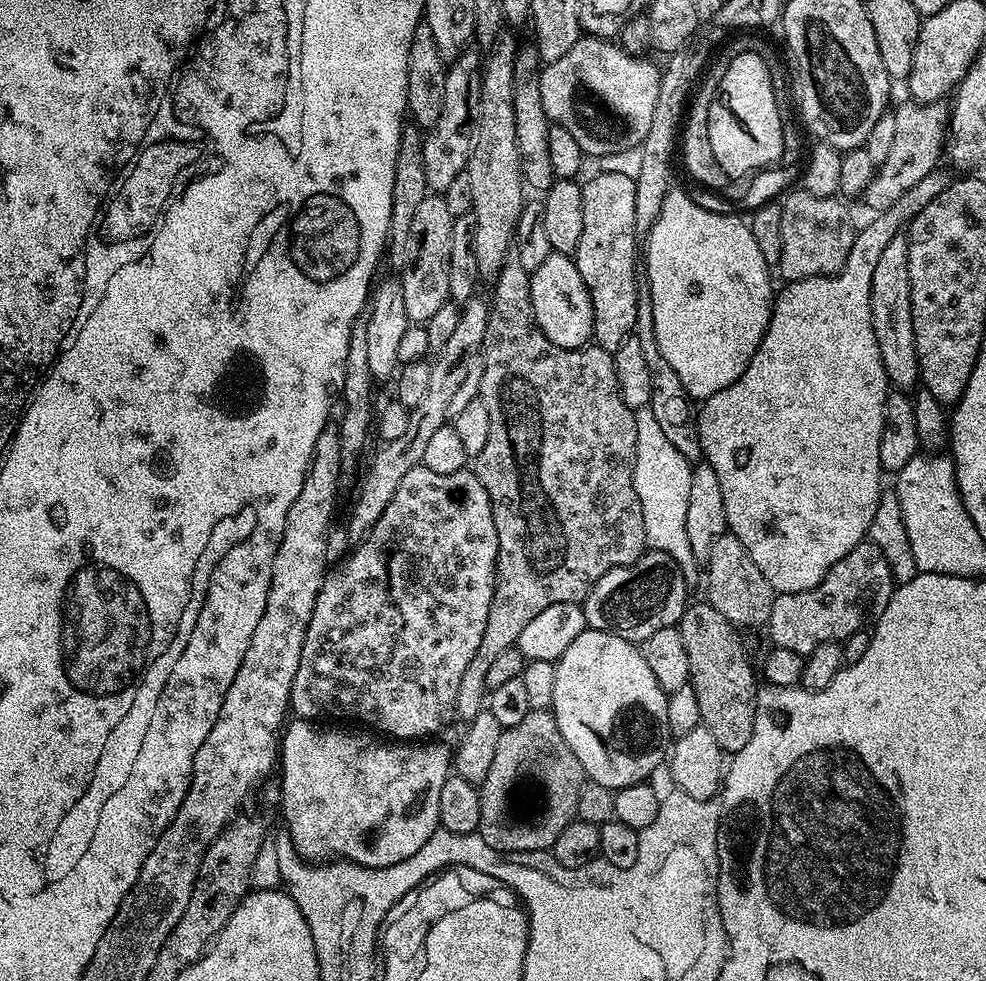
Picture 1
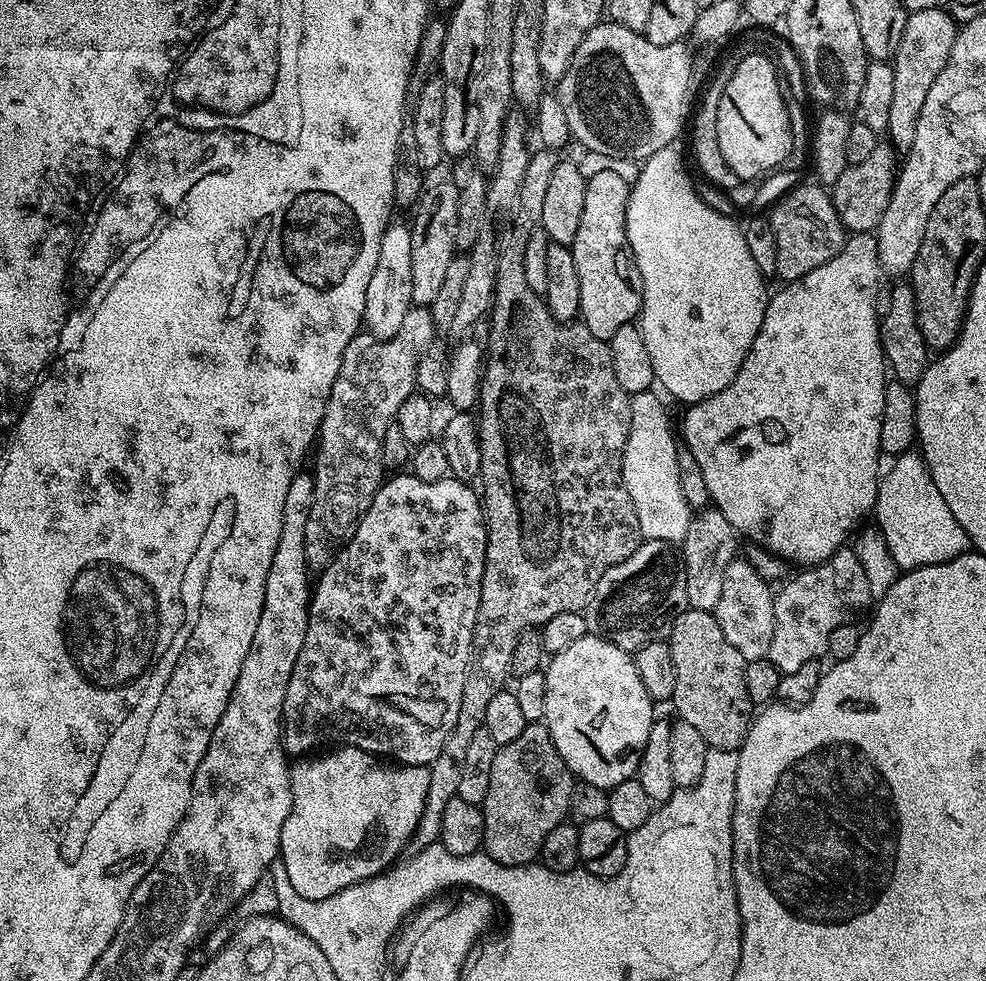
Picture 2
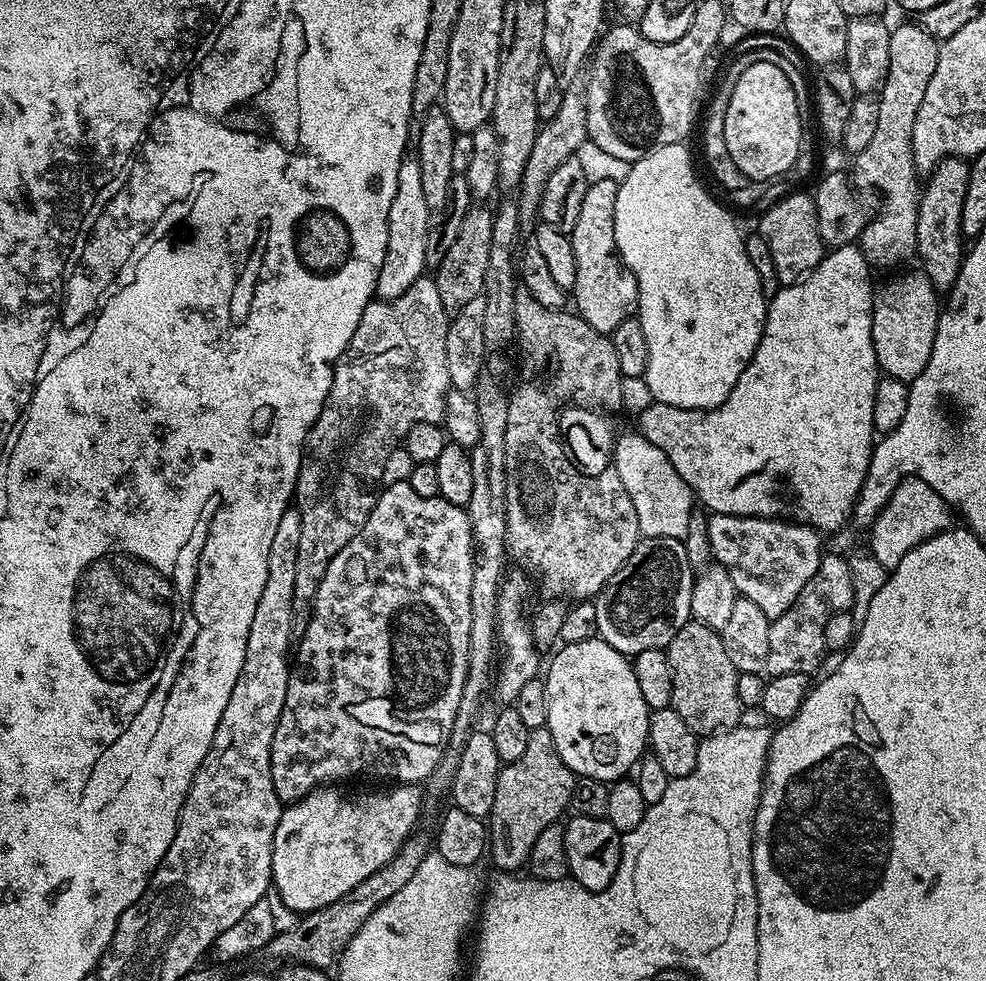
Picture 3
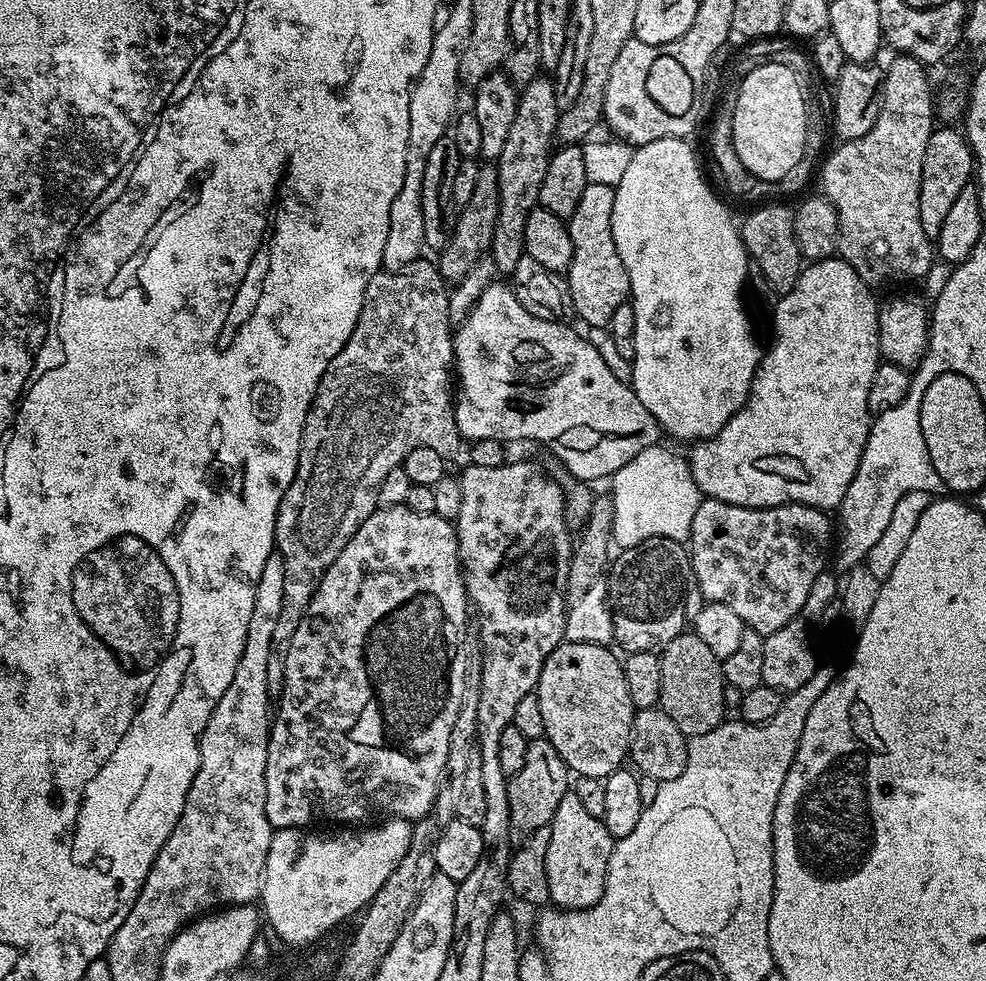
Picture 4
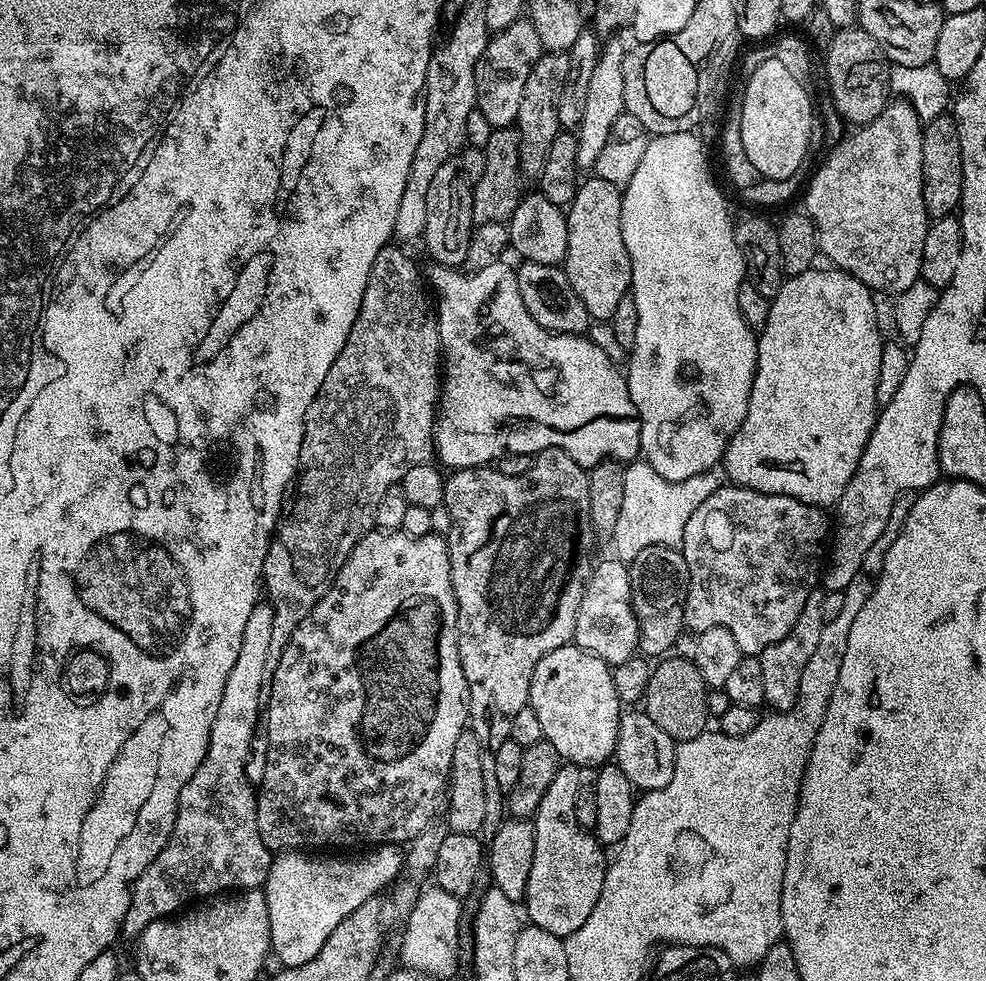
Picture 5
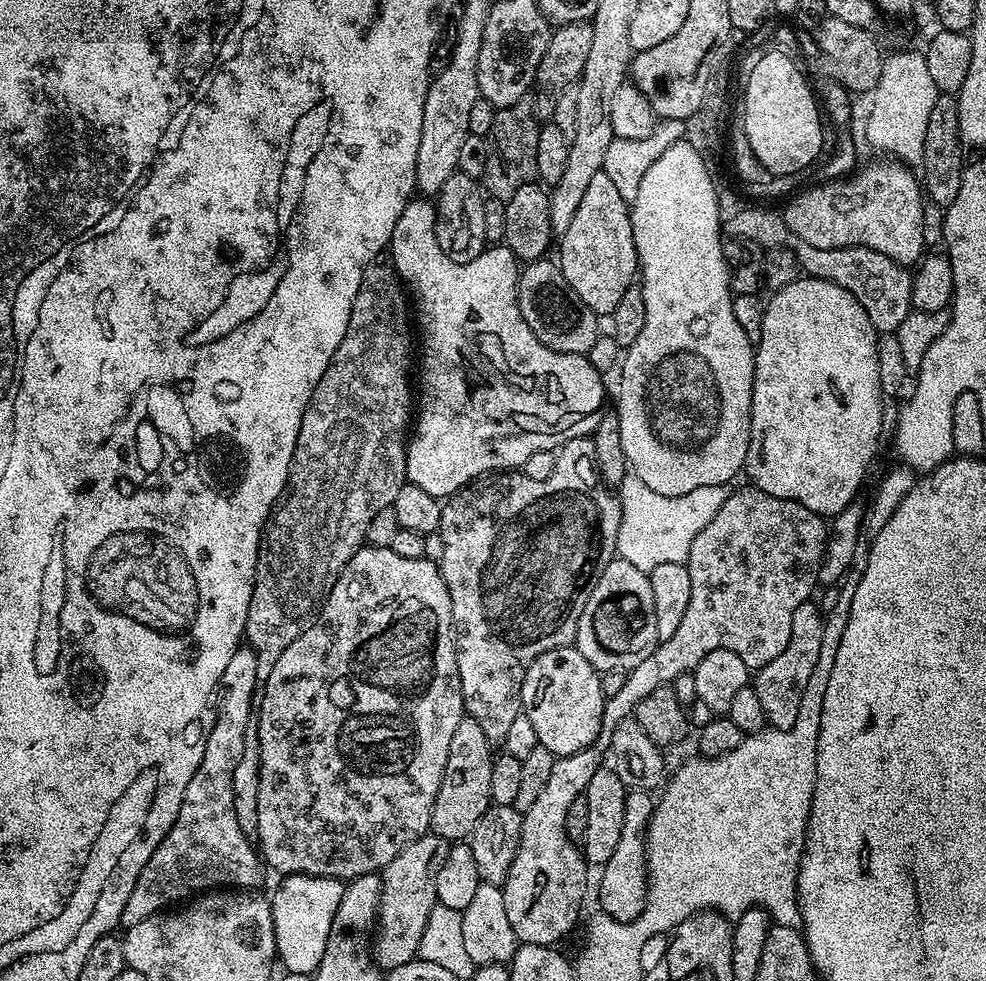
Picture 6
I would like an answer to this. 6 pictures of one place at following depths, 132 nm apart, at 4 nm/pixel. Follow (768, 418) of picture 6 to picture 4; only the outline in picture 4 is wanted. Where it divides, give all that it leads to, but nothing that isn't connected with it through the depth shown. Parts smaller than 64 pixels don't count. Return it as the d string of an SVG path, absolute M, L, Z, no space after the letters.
M829 258L827 260L811 261L801 271L788 292L783 293L775 301L772 312L772 345L767 345L766 351L760 357L760 369L752 380L752 389L748 401L740 407L708 440L698 440L691 445L692 453L687 453L688 465L692 467L694 482L700 487L701 493L709 500L730 502L734 506L747 508L773 508L783 504L805 504L811 508L821 510L839 509L842 498L846 498L846 490L850 482L854 482L854 474L858 474L858 462L862 462L862 450L866 450L868 430L872 426L873 417L868 411L868 395L870 394L870 381L874 379L874 370L882 362L879 342L879 312L878 300L872 297L873 289L861 278L845 260Z

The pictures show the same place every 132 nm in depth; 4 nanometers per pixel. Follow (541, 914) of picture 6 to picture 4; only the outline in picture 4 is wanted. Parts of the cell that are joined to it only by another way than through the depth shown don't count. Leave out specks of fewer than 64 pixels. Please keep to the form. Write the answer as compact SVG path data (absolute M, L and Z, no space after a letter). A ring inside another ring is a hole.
M701 499L698 506L698 514L694 514L692 523L692 535L690 537L690 572L694 580L700 584L700 590L705 601L710 604L728 604L738 618L742 618L745 629L752 629L760 636L766 637L774 634L774 630L782 630L786 622L790 622L802 610L802 602L806 602L806 594L810 594L810 586L814 586L814 578L825 571L824 559L830 556L830 541L834 536L834 524L828 521L829 513L819 508L811 508L805 504L783 504L773 508L747 508L746 506L734 506L730 502L721 500ZM569 790L554 810L550 830L550 846L546 846L546 886L548 900L561 910L589 908L602 898L610 854L614 843L603 820L589 814L575 790Z

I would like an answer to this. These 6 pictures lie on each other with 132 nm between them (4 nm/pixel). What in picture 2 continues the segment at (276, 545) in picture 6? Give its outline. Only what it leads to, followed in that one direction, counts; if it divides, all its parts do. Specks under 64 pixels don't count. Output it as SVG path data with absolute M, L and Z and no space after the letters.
M413 306L408 309L406 318L402 318L402 326L398 326L398 332L393 336L381 338L367 330L361 330L352 339L350 346L346 346L346 354L342 354L342 366L338 370L338 378L334 378L318 439L314 444L316 465L310 468L314 498L310 506L310 518L306 522L306 558L313 573L319 574L331 566L333 558L348 545L350 538L354 538L356 525L366 510L370 510L374 494L378 494L386 479L384 439L388 436L388 428L390 432L402 402L406 402L406 398L417 391L416 371L420 359L431 349L428 347L437 336L437 330L432 325L431 311L424 306Z

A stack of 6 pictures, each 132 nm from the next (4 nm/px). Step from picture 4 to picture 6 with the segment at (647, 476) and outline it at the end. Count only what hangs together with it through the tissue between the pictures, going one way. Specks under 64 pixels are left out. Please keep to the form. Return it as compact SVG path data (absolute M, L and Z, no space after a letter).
M631 474L624 476L618 485L622 514L616 543L619 559L638 566L638 570L646 573L652 572L654 566L662 566L664 562L687 564L694 538L698 538L702 530L706 530L710 518L718 514L722 502L730 498L732 491L729 485L723 484L698 486L698 490L690 490L690 494L681 496L663 496L650 490L650 486L642 482L642 478Z

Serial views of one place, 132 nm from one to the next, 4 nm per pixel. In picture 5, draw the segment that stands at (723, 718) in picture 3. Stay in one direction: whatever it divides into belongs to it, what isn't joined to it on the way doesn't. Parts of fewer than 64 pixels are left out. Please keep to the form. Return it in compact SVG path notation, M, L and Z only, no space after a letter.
M676 655L661 659L653 667L642 701L642 710L647 716L654 718L656 725L662 726L662 730L666 730L672 740L679 742L698 738L709 727L710 717L706 710L706 694L709 687L691 659L684 657L683 660Z

